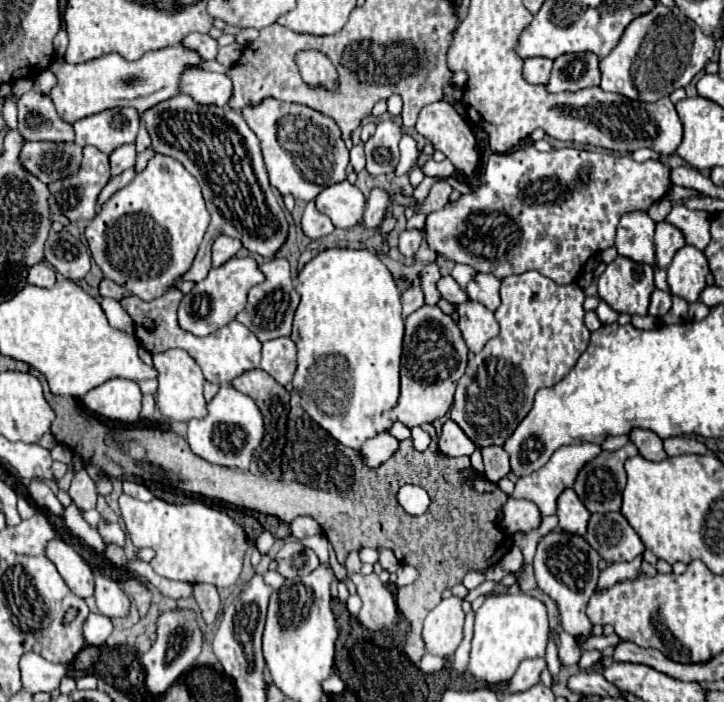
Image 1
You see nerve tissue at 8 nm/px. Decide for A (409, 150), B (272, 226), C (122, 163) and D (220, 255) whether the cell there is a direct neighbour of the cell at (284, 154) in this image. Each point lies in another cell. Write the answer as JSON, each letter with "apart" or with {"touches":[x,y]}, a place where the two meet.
{"A":"apart","B":{"touches":[260,150]},"C":"apart","D":"apart"}

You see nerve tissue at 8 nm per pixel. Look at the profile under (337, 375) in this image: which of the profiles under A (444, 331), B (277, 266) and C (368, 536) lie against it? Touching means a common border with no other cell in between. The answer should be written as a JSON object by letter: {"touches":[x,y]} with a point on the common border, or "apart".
{"A":{"touches":[398,373]},"B":{"touches":[297,306]},"C":{"touches":[324,428]}}

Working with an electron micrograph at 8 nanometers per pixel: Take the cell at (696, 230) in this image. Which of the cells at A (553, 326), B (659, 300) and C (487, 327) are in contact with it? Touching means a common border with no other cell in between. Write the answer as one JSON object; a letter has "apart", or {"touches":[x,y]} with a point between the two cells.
{"A":"apart","B":"apart","C":"apart"}

